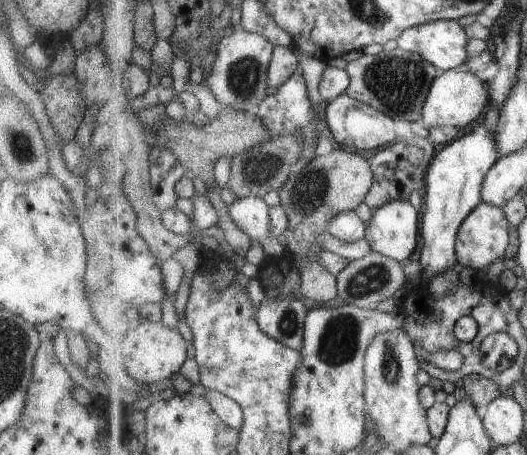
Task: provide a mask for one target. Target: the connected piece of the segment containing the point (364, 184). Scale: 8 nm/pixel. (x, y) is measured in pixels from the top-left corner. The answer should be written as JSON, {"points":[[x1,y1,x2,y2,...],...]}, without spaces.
{"points":[[339,146,327,155,317,155,300,172,293,173,289,181,279,191,281,205,285,206,291,220,286,233,289,252,295,256,307,256,313,253,317,254,318,251,325,251,319,242,321,235,329,233,329,227,332,221,341,212,353,210,365,202,369,192,372,190,374,182,375,172,373,171,371,160,365,159,363,155,351,153,351,151,343,151]]}

